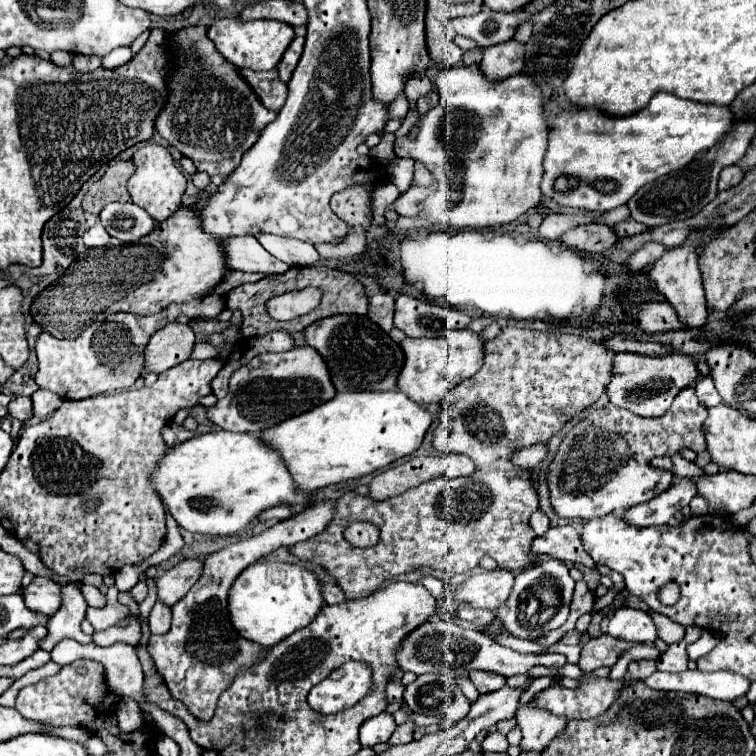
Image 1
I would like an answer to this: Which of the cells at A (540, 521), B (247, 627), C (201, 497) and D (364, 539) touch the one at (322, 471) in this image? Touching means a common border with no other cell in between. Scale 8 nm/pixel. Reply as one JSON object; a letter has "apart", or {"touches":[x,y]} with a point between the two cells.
{"A":"apart","B":"apart","C":{"touches":[283,464]},"D":"apart"}

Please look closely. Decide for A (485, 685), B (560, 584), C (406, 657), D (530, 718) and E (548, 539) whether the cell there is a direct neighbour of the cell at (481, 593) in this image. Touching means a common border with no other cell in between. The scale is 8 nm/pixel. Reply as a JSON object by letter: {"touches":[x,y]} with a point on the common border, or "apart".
{"A":"apart","B":{"touches":[508,594]},"C":"apart","D":"apart","E":"apart"}

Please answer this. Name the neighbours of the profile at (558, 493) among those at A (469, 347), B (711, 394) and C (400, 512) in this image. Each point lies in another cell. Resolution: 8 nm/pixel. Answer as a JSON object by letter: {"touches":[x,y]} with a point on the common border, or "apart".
{"A":"apart","B":{"touches":[698,398]},"C":{"touches":[580,414]}}

